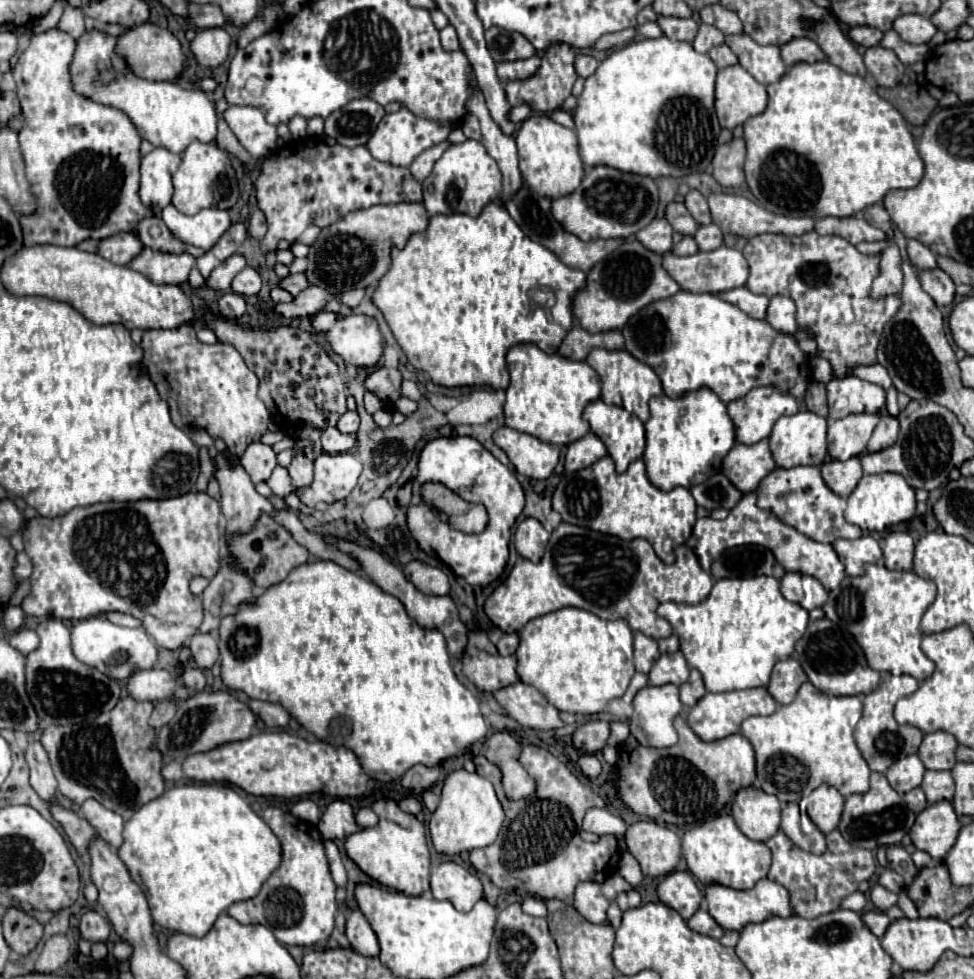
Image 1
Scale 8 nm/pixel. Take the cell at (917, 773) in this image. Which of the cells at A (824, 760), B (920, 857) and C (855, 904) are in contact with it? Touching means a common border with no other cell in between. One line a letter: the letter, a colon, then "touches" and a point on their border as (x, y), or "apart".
A: apart
B: apart
C: apart

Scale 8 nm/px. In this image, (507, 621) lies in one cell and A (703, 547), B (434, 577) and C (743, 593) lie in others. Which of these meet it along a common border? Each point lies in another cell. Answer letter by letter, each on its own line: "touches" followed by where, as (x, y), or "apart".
A: touches (696, 557)
B: apart
C: touches (682, 603)

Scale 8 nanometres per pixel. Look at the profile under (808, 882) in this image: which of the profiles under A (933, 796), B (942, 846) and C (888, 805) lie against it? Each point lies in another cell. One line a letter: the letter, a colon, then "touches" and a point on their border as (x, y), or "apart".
A: apart
B: apart
C: touches (851, 843)

